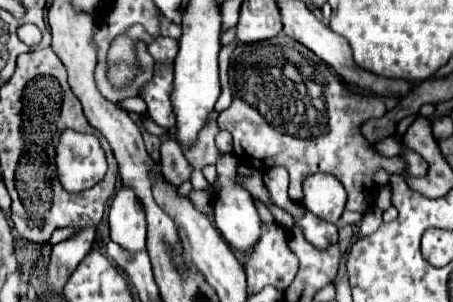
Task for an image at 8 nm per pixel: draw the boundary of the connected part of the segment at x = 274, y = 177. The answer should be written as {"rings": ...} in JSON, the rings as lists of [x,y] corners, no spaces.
{"rings":[[[282,167],[264,171],[264,185],[268,189],[270,203],[278,205],[280,209],[288,209],[288,213],[294,217],[294,221],[298,221],[302,217],[302,213],[306,213],[306,211],[302,209],[302,205],[290,201],[290,197],[288,197],[288,173],[284,173],[284,171],[286,169],[282,169]]]}

